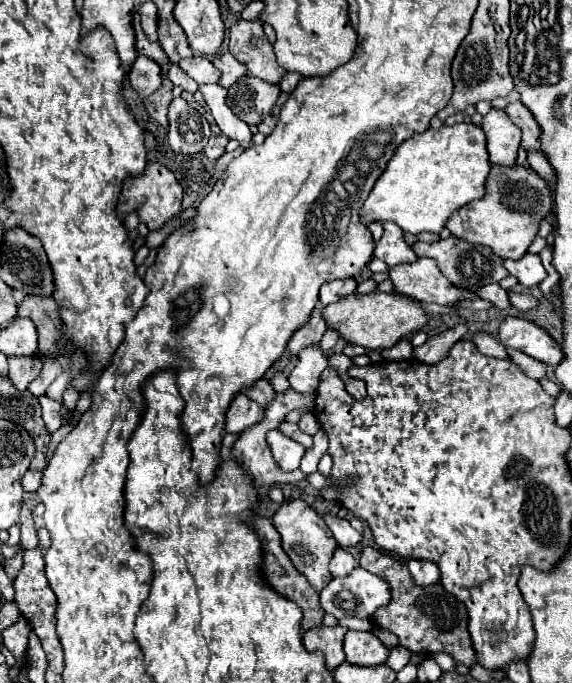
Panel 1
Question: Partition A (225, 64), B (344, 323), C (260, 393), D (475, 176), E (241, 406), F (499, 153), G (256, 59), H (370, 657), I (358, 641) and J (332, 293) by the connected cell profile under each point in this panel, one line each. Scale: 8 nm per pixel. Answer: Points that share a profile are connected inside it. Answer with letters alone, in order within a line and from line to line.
A
B
C
D
E
F
G
H I
J

